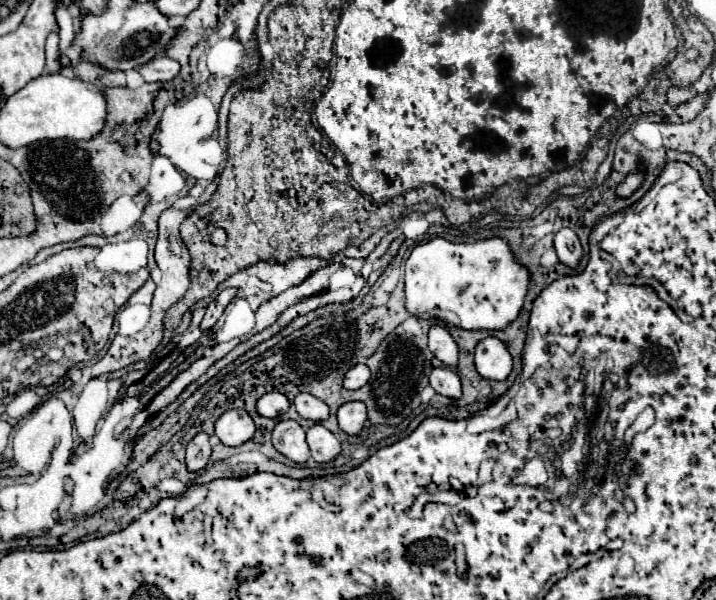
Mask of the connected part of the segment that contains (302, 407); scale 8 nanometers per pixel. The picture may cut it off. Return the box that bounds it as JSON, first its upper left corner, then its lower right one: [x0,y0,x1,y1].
[293,394,329,422]

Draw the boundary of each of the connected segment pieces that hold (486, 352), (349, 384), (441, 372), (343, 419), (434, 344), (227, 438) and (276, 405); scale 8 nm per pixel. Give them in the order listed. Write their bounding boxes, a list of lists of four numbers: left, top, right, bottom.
[[475,336,513,382],[343,364,369,390],[429,368,461,400],[337,402,367,436],[429,326,459,368],[215,410,255,446],[257,392,289,418]]

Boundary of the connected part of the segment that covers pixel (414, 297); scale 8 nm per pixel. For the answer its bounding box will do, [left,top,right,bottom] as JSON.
[405,238,529,330]

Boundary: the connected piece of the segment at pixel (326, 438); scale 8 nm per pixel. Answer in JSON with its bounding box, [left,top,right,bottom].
[307,424,341,464]

